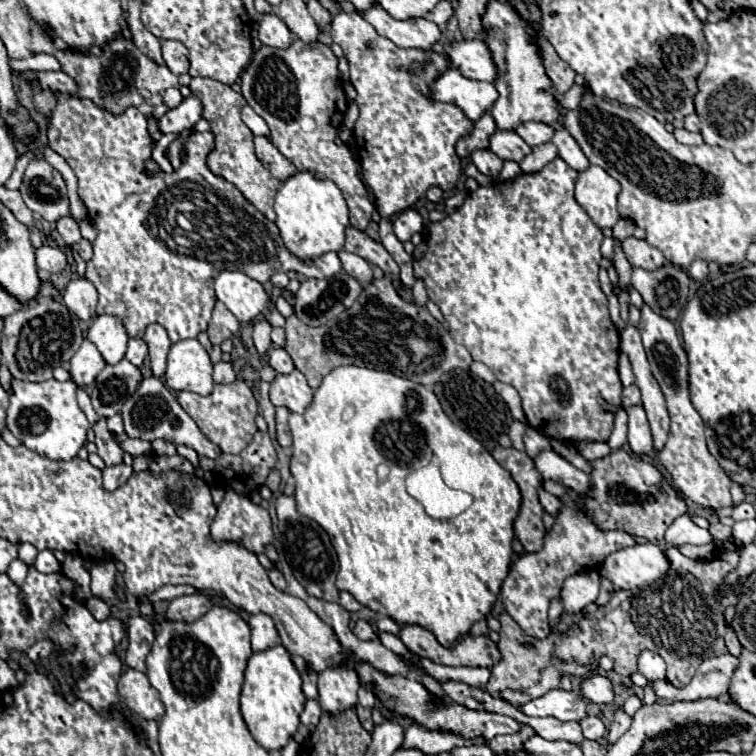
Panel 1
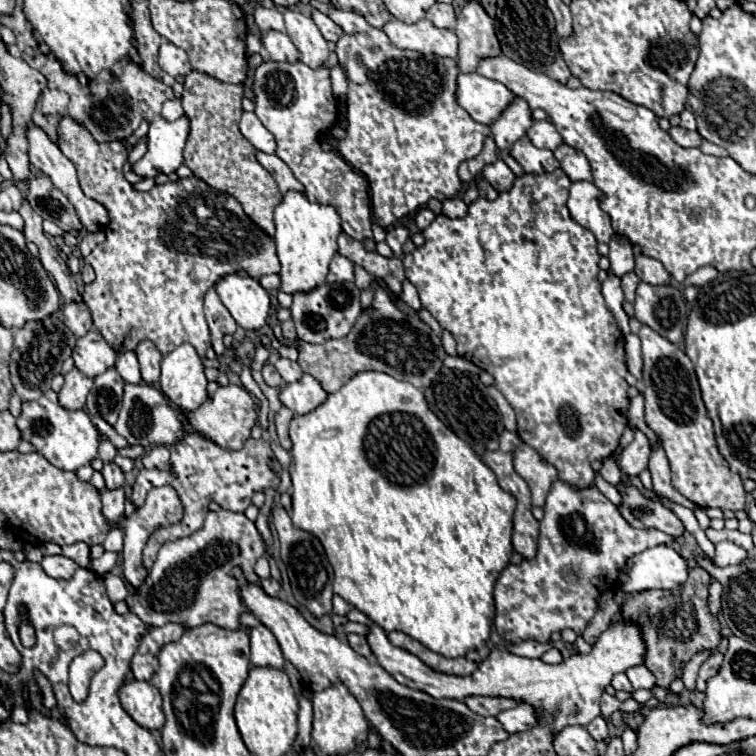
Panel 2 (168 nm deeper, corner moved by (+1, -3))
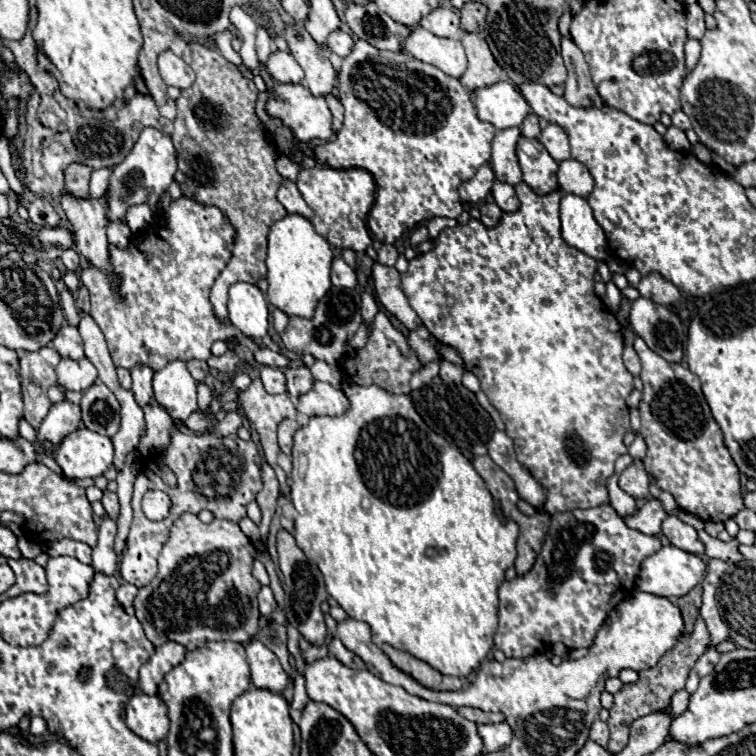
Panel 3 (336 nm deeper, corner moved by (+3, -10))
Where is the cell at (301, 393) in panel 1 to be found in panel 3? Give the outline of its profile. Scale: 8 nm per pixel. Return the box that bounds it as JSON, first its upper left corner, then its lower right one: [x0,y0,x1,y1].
[296,382,348,416]

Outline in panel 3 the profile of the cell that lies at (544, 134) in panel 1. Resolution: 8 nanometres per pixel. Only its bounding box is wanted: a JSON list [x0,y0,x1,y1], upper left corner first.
[538,124,570,162]

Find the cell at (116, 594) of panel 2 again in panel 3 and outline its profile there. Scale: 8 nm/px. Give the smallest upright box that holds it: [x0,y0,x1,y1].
[116,584,138,606]

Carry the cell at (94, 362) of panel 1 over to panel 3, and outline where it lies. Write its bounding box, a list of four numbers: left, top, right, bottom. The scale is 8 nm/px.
[38,400,80,444]

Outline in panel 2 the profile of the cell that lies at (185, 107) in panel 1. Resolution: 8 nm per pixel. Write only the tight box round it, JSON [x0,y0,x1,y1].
[132,117,188,179]

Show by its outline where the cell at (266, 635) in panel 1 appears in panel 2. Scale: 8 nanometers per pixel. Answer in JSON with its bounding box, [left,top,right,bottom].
[250,625,284,669]

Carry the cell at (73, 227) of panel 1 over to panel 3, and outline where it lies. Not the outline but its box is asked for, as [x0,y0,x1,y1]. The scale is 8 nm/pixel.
[62,248,80,272]

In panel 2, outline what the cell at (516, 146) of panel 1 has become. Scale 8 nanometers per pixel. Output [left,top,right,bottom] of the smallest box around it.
[510,137,560,175]

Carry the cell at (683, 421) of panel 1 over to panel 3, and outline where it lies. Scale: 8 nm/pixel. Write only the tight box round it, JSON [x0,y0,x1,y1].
[634,338,744,522]

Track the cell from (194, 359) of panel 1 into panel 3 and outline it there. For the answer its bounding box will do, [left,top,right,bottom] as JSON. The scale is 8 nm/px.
[154,360,198,420]

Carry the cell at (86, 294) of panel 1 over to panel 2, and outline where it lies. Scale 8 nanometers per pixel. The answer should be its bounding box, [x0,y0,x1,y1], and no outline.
[64,305,90,337]

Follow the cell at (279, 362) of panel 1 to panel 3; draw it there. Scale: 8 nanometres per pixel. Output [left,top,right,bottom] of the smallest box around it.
[284,366,314,396]

